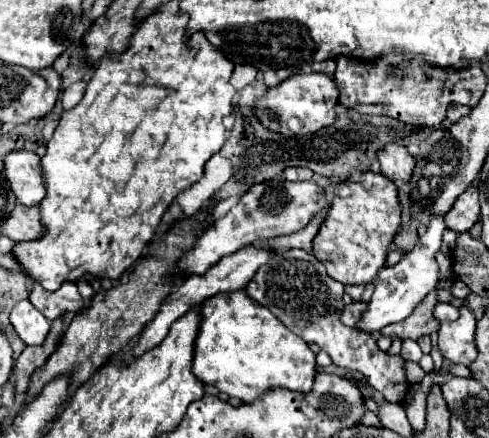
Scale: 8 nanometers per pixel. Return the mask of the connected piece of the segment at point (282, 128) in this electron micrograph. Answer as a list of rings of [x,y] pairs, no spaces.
[[[299,73],[275,87],[269,87],[267,93],[255,101],[257,119],[271,131],[281,135],[303,135],[315,133],[335,121],[335,105],[337,105],[337,85],[329,75],[323,73]]]

